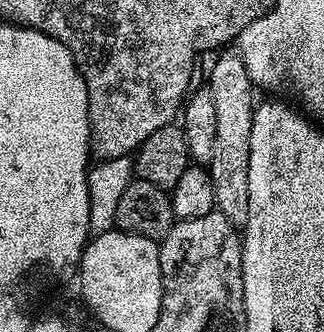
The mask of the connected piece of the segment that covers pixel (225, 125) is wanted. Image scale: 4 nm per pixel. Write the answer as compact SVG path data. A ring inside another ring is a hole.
M224 50L216 58L217 60L212 64L212 73L206 80L206 86L214 94L214 110L218 117L218 127L214 130L214 158L210 165L216 211L230 218L232 224L242 226L250 214L248 167L250 166L254 85L250 74L246 74L246 66L242 62L239 51Z

